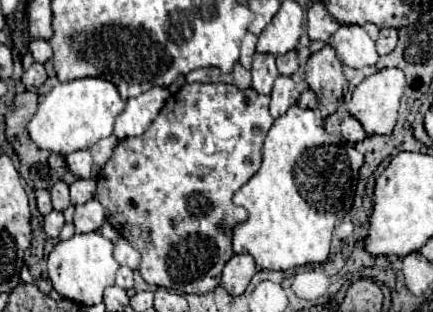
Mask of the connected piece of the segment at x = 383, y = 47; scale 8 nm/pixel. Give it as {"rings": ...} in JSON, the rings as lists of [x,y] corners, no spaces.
{"rings":[[[383,29],[379,39],[377,39],[377,51],[381,55],[387,55],[395,49],[395,45],[397,45],[397,31],[395,29]]]}

